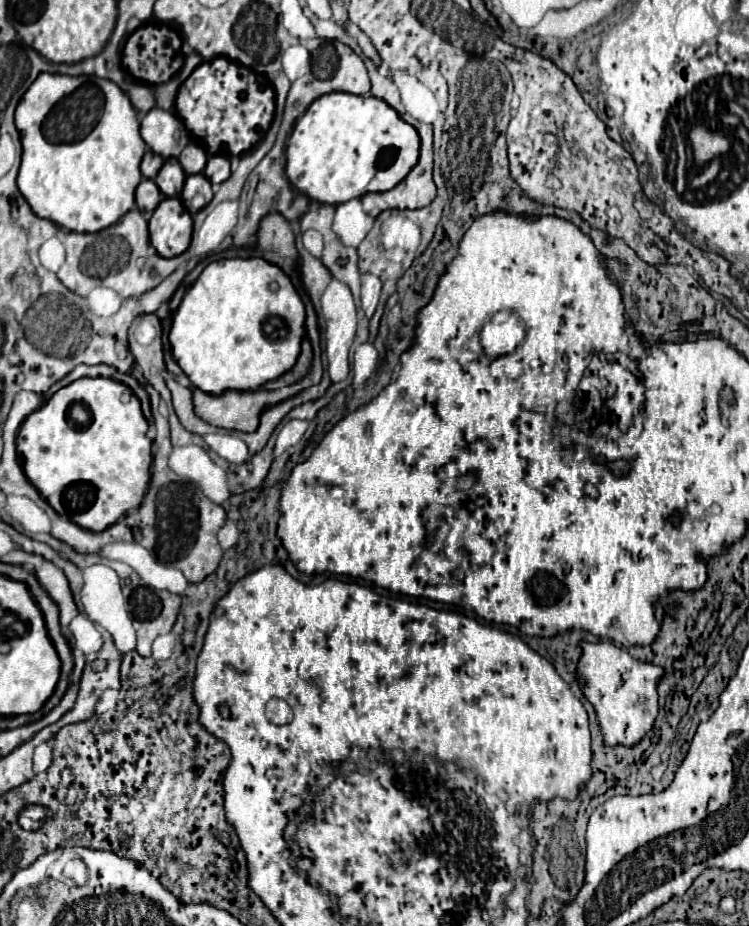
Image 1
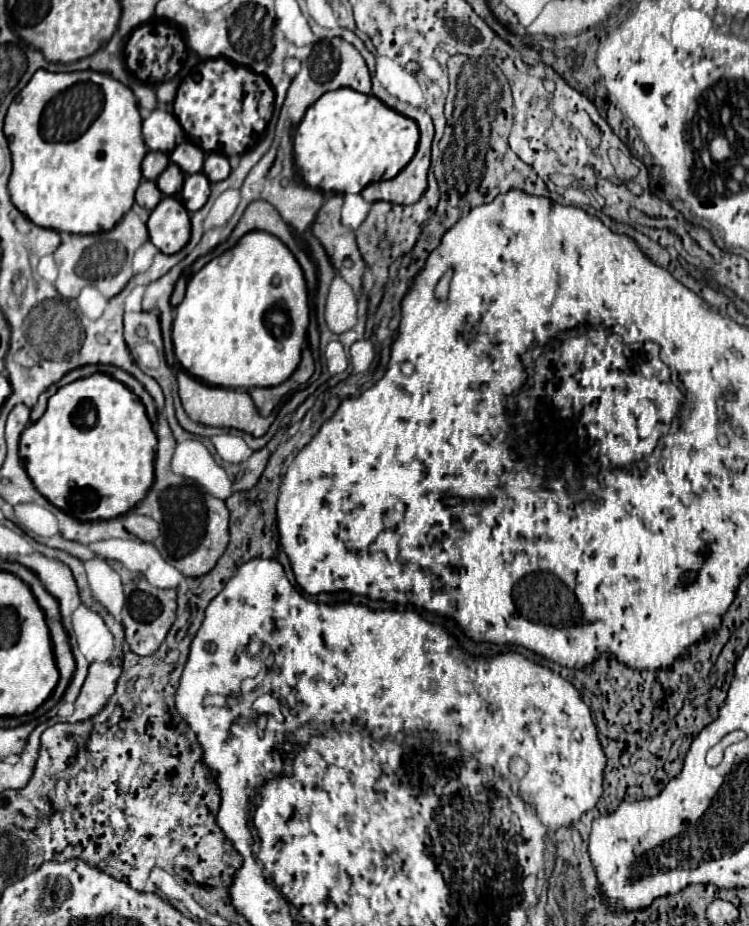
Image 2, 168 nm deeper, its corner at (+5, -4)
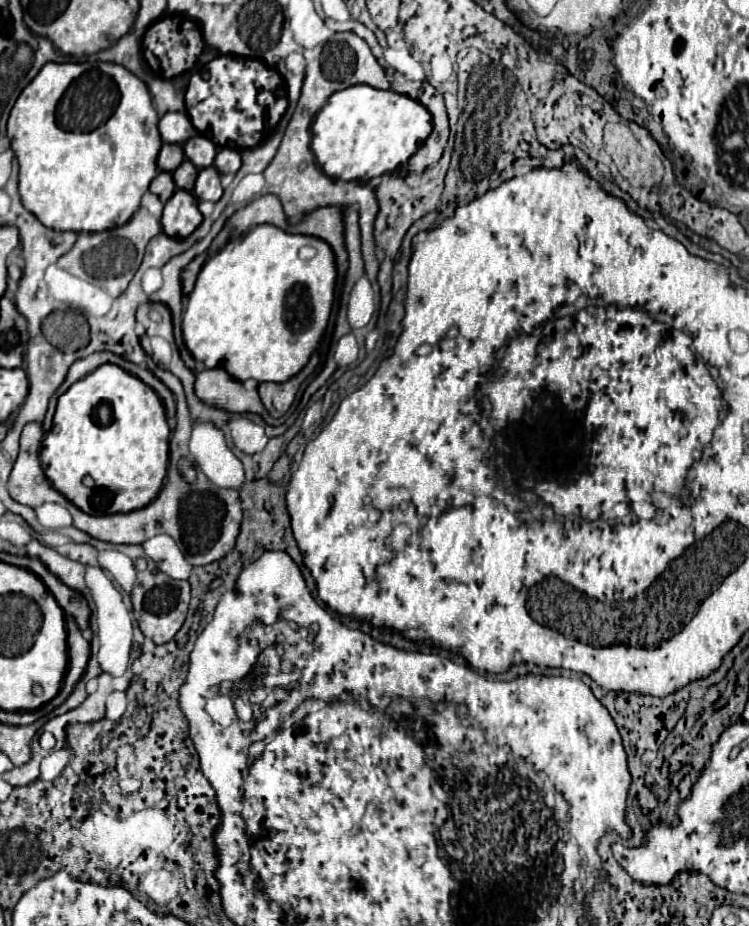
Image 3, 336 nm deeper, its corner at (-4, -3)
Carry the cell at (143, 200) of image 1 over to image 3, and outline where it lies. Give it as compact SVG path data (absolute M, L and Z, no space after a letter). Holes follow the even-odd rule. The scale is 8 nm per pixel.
M160 171L160 173L154 177L154 181L150 183L150 191L152 191L154 195L158 195L162 203L166 203L166 201L174 195L174 191L176 191L176 185L174 185L174 181L172 181L172 173Z

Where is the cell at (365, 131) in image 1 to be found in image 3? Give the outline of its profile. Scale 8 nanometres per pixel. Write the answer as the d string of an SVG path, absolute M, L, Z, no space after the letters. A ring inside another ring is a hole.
M352 85L336 91L312 121L312 151L318 167L334 179L366 181L404 165L428 139L432 117L418 101L380 91L370 85Z

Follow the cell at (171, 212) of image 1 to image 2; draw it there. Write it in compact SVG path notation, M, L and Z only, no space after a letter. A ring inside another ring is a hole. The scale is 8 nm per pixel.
M165 196L151 212L147 220L149 240L163 252L175 254L189 240L189 212L187 208L173 196Z

